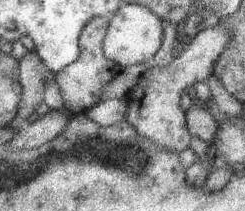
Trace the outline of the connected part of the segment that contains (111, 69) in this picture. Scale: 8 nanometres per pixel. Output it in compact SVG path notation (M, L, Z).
M97 16L89 21L81 34L79 59L53 75L61 91L63 103L65 106L69 106L75 115L85 114L93 108L95 101L101 97L103 87L111 79L115 79L115 76L124 69L117 62L110 60L104 52L104 41L110 24L109 19L106 16Z

